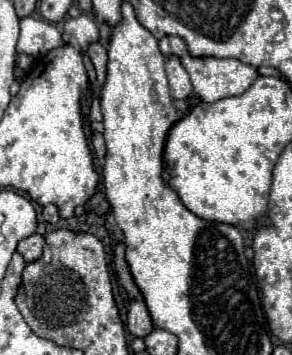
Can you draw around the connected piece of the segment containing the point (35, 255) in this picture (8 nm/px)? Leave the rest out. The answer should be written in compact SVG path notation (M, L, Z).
M33 233L31 237L19 241L17 251L25 257L27 263L31 263L31 261L37 261L37 259L41 257L41 253L43 253L43 245L45 245L45 239L43 239L41 235Z

